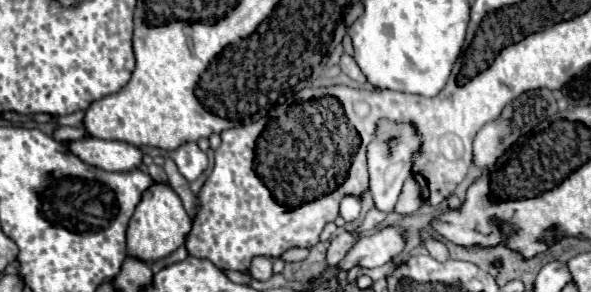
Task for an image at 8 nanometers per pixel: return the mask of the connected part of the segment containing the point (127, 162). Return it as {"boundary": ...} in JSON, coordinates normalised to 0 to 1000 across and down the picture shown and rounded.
{"boundary":[[[132,476],[118,490],[122,524],[129,524],[142,558],[162,565],[176,586],[213,592],[240,565],[244,524],[210,483],[173,483],[173,476]]]}

